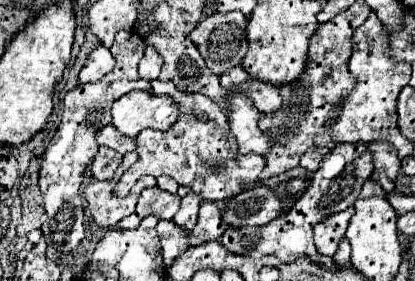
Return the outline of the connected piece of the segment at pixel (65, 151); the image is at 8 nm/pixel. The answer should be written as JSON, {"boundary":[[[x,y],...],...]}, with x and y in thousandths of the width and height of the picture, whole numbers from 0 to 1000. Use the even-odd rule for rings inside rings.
{"boundary":[[[323,107],[284,114],[275,164],[265,171],[265,185],[280,206],[275,249],[260,256],[236,292],[183,306],[154,349],[154,399],[145,427],[149,470],[140,448],[130,491],[120,498],[111,541],[101,548],[96,641],[92,641],[106,705],[106,740],[116,762],[116,797],[101,811],[116,868],[111,911],[125,932],[149,932],[188,883],[193,854],[202,847],[202,712],[193,698],[193,662],[202,641],[202,605],[236,541],[231,477],[236,463],[246,463],[246,448],[255,448],[255,427],[270,427],[265,384],[275,356],[284,356],[294,335],[308,335],[318,320],[361,320],[361,292],[333,278],[333,221],[347,199],[347,171],[352,164],[342,135],[333,135]]]}

